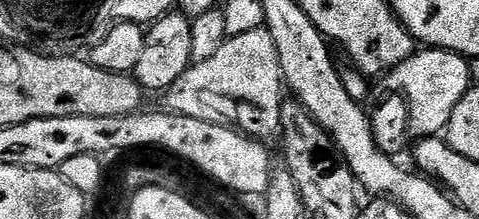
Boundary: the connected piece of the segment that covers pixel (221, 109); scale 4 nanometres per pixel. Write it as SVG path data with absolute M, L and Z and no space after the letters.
M266 27L259 30L247 30L247 34L230 36L219 46L215 58L207 58L207 62L190 64L187 71L176 80L163 94L164 107L168 111L191 118L199 118L203 122L221 124L225 128L236 128L247 136L262 142L268 141L268 136L276 137L281 131L281 105L287 85L281 75L279 50L275 50L275 38L271 38Z

